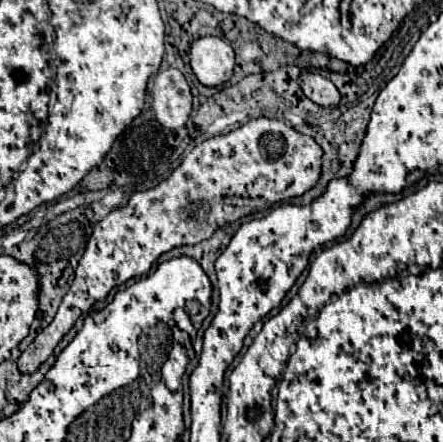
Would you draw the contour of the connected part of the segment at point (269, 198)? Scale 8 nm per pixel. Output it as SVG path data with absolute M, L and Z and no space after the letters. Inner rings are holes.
M265 116L195 146L167 180L151 190L135 192L127 206L111 210L111 214L93 228L85 254L79 260L75 280L57 316L21 354L17 362L19 370L23 370L23 374L35 374L81 314L95 302L103 302L111 288L121 286L129 278L147 274L161 254L177 246L199 244L225 224L255 212L265 212L277 202L303 196L307 190L315 188L321 178L321 156L323 150L311 136L299 134L289 124Z

